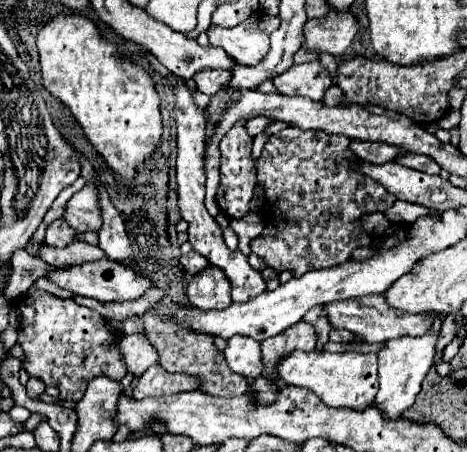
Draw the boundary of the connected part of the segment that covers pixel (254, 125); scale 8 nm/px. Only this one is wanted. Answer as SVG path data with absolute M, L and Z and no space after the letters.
M252 118L252 120L248 120L246 122L246 132L250 134L250 136L258 136L260 132L264 132L264 128L270 124L272 120L264 120L264 118Z

